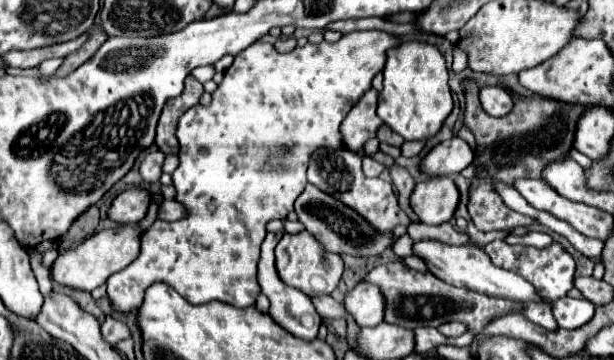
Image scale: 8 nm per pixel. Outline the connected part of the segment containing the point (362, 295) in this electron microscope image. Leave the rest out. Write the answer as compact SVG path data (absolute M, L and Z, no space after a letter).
M357 284L353 290L345 294L345 310L353 316L353 320L365 328L365 326L377 326L383 320L383 308L385 300L377 286L371 284Z

